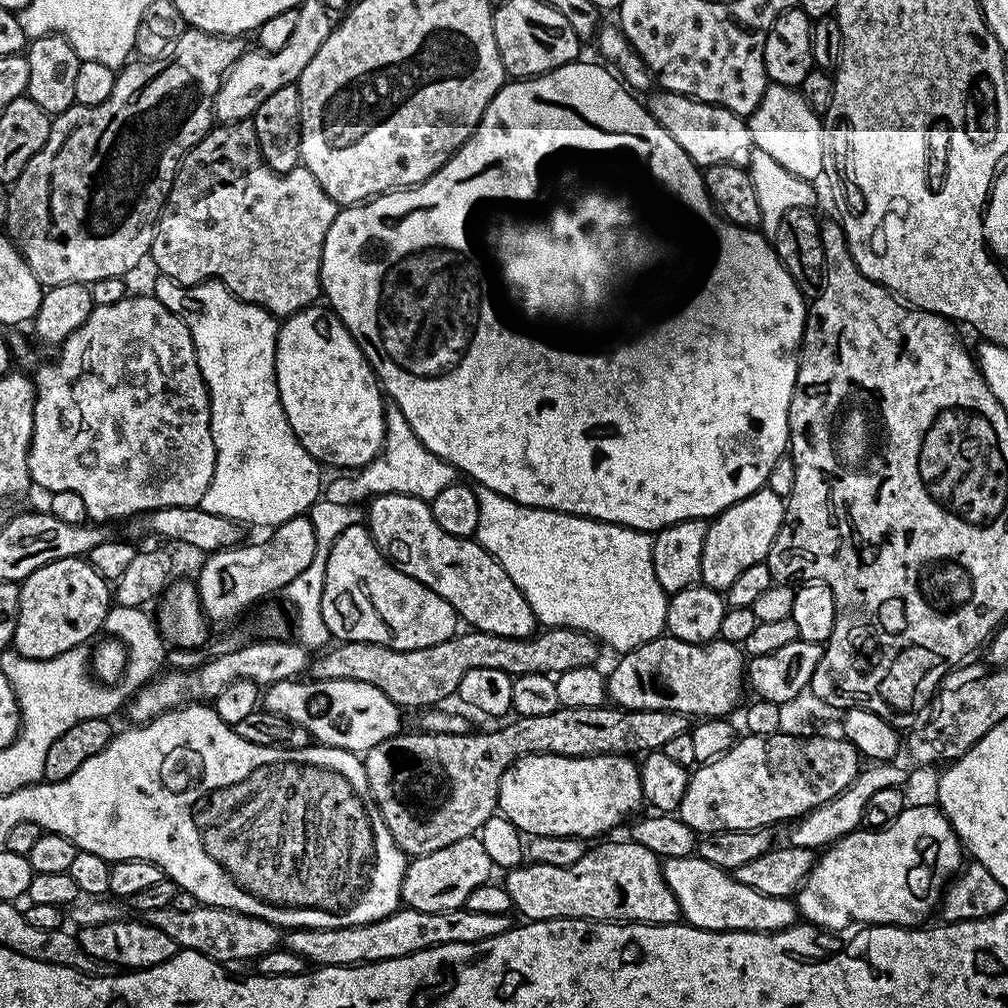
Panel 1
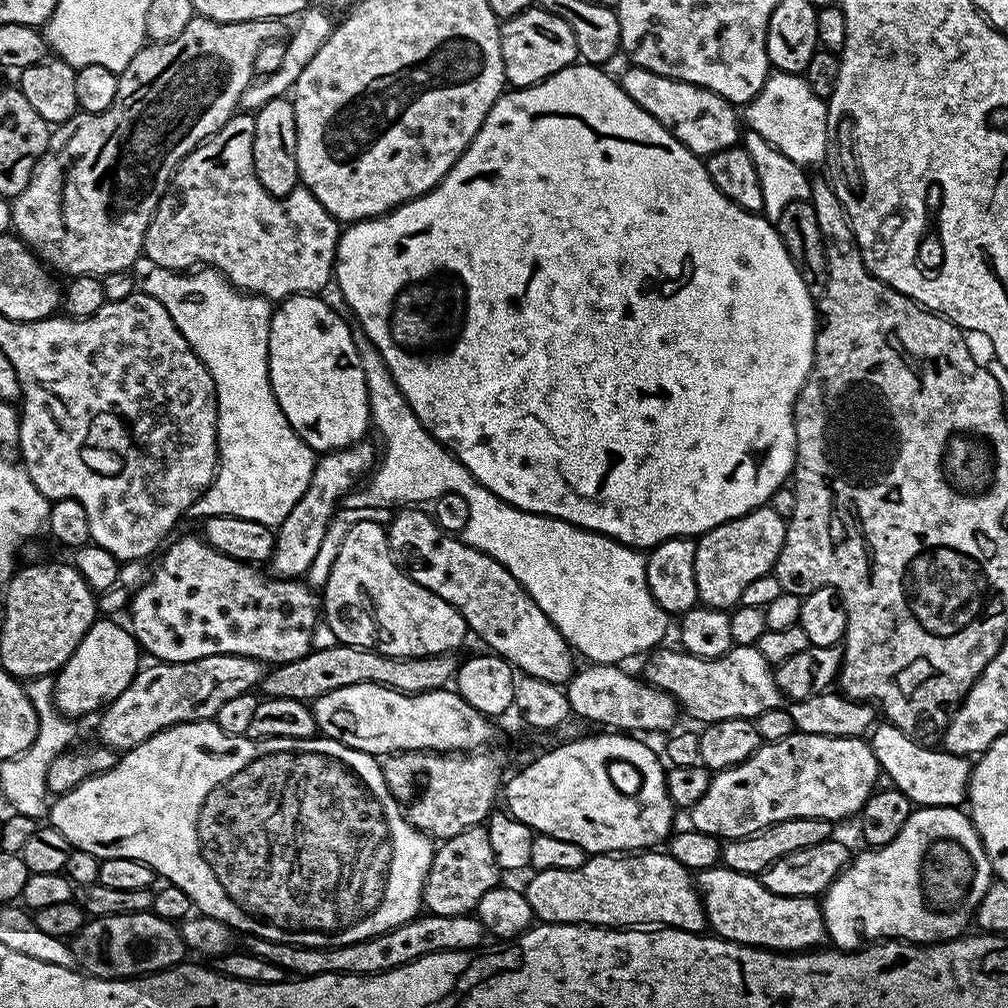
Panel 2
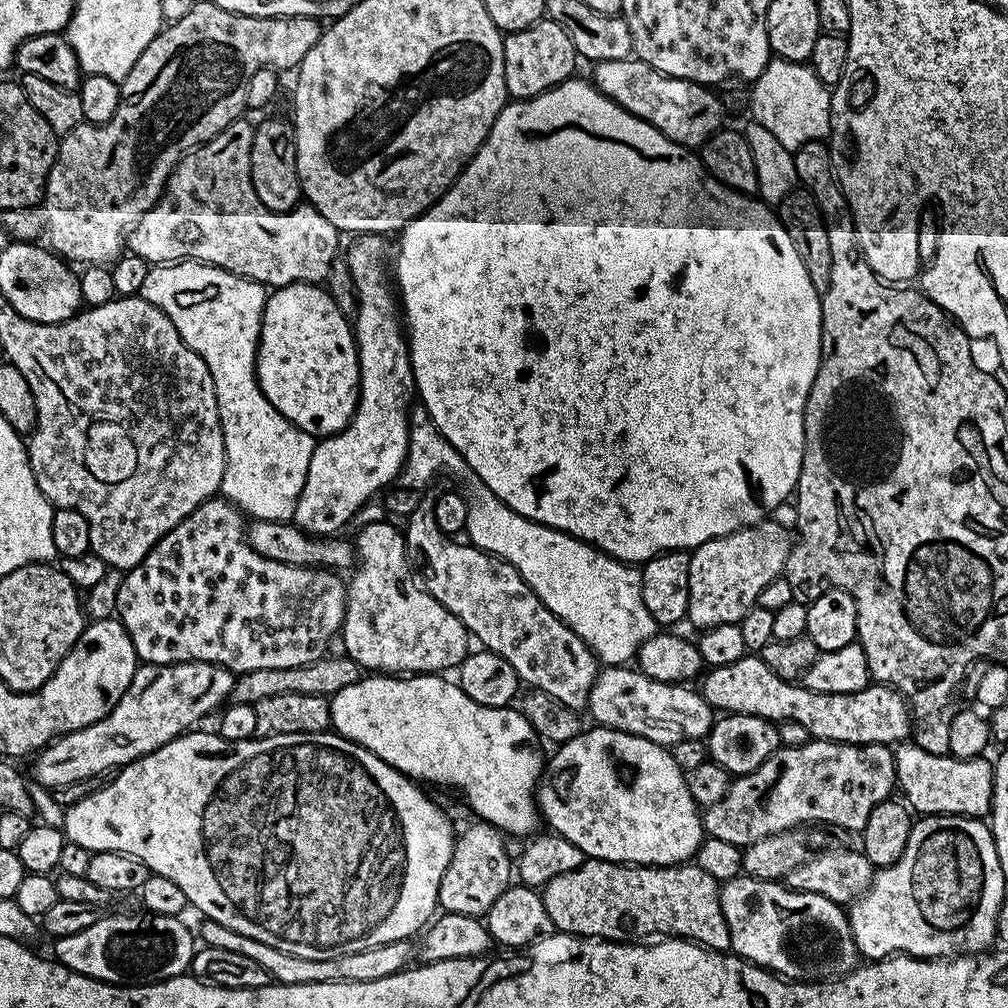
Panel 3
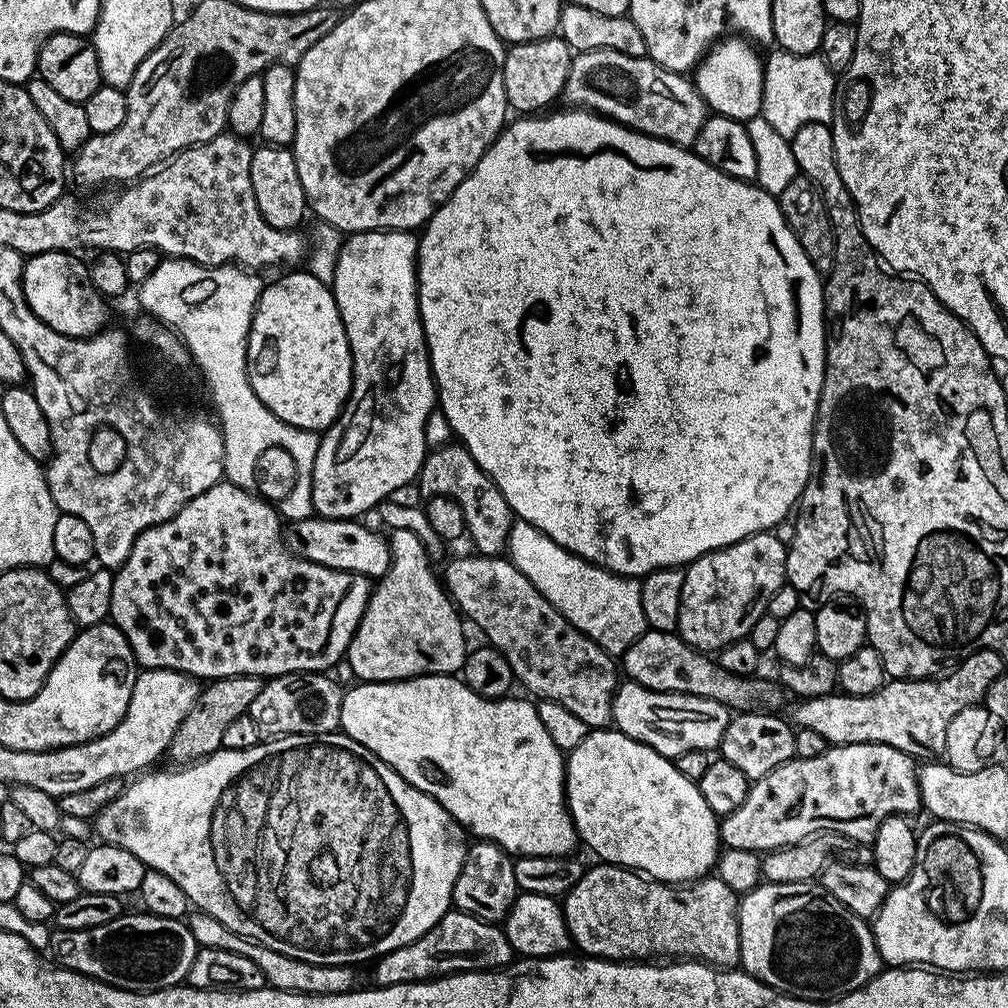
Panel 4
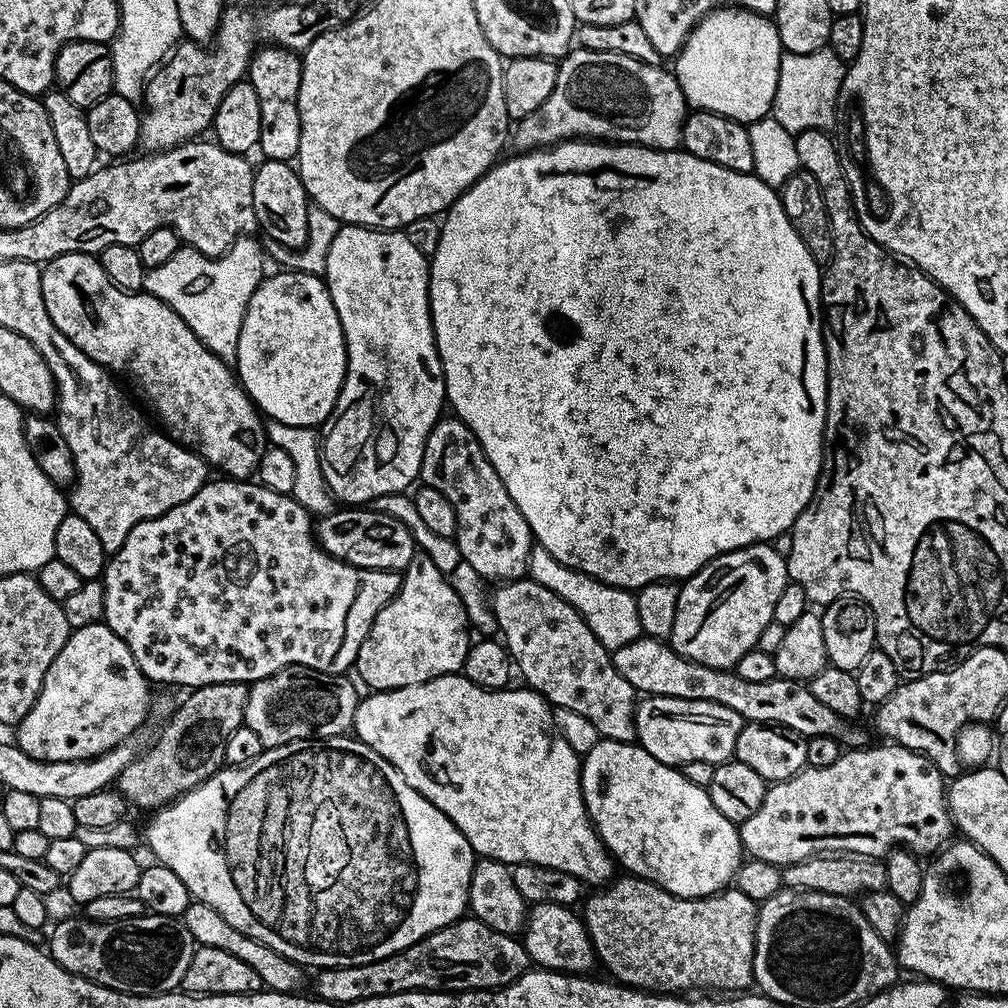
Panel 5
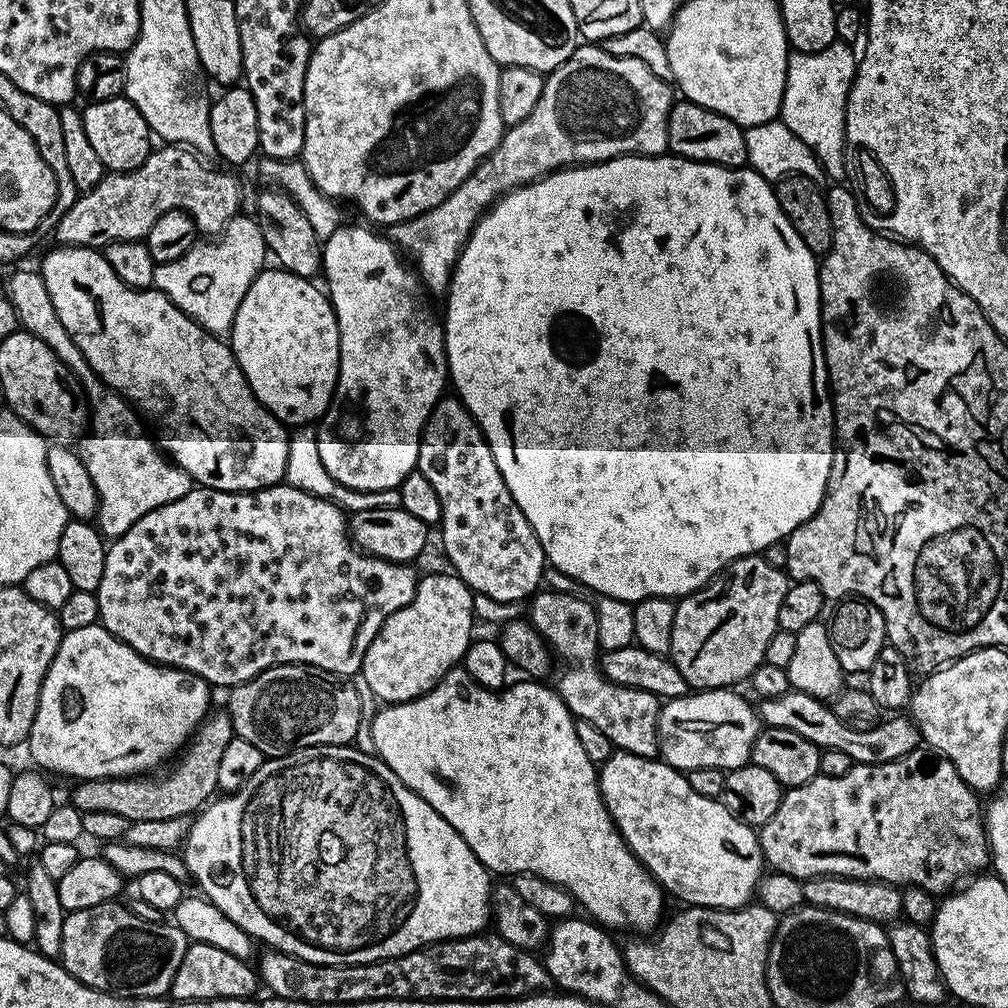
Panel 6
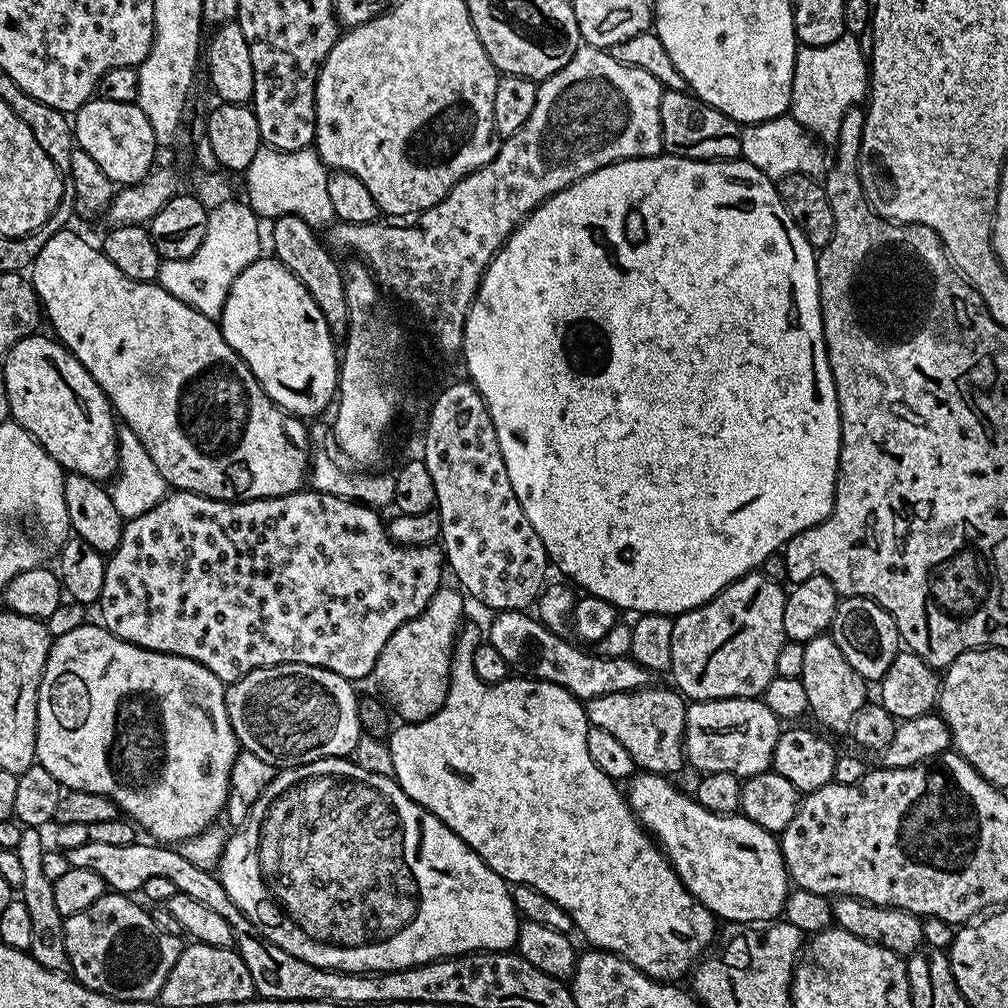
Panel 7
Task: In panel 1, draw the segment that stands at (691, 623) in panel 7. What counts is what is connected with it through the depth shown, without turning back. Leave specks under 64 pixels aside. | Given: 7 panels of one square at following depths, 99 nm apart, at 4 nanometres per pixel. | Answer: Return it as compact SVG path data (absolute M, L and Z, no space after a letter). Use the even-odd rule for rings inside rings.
M765 486L715 517L708 525L706 546L702 546L700 579L707 588L727 593L742 570L765 563L774 546L774 538L778 538L780 527L784 524L785 511L786 500Z

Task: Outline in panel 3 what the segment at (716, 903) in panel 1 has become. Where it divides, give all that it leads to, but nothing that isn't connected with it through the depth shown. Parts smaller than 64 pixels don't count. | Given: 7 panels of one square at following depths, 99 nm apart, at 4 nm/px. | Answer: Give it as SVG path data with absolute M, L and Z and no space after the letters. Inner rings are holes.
M741 874L723 881L720 901L730 930L731 951L759 968L793 982L823 982L845 976L858 967L861 954L850 928L848 913L841 905L830 902L830 898L822 898L822 894L799 892L775 880L755 880L753 876Z

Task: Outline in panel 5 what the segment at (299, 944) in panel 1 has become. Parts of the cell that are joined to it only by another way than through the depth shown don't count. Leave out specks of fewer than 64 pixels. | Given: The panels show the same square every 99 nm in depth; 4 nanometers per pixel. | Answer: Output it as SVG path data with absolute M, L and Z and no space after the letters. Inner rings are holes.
M193 900L189 904L187 910L184 911L182 923L186 930L190 930L193 940L199 947L214 946L218 950L226 950L230 954L234 954L234 958L242 958L242 962L246 962L246 966L254 966L254 970L258 970L258 978L262 978L265 989L293 994L299 993L303 989L300 987L304 984L305 969L301 965L270 950L270 946L234 930L234 926L230 926L230 922L226 922L226 918L222 918L222 914L218 914L218 910L206 906L200 900Z

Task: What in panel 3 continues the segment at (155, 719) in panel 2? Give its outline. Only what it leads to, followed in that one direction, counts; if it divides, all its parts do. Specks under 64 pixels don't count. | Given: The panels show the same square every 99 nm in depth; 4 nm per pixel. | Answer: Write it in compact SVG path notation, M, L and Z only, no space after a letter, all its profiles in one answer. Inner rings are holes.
M141 663L126 694L122 694L118 706L114 706L106 718L82 730L57 736L48 747L40 749L35 757L36 765L32 768L36 775L35 783L41 788L55 790L123 768L125 764L195 729L203 716L210 715L212 711L215 713L231 697L235 682L234 673L220 664Z

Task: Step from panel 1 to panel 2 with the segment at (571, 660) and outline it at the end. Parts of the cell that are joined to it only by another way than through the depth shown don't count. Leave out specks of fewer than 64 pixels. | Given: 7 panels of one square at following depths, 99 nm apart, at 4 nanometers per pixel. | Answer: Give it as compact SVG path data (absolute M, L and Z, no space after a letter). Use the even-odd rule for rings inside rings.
M338 642L329 648L313 648L302 658L294 658L294 662L269 667L258 688L270 700L294 698L305 702L315 702L330 694L330 690L359 684L381 684L399 692L422 694L448 688L453 683L457 667L457 657L450 652L437 656L387 656Z

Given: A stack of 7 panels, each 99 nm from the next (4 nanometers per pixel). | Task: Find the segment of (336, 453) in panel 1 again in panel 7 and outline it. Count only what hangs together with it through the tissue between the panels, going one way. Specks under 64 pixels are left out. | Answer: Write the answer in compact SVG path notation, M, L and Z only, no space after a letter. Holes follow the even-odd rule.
M261 258L255 260L250 266L246 266L246 270L242 270L242 274L238 274L238 278L234 278L234 286L230 286L230 294L224 303L224 310L218 317L220 331L223 332L226 342L242 357L248 361L248 368L256 375L256 380L262 386L262 390L276 405L284 409L287 413L301 418L309 418L308 416L316 416L324 407L333 403L334 397L338 392L338 348L334 343L334 337L331 330L326 326L326 318L322 314L322 310L318 310L318 302L314 302L314 298L310 298L310 290L306 290L306 286L302 286L302 282L298 282L298 278L275 258Z

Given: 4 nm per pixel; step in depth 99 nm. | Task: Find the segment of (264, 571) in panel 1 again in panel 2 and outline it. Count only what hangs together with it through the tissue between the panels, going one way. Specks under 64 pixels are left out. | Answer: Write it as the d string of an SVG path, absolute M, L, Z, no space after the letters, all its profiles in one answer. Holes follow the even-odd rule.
M368 443L352 444L348 448L321 455L317 459L310 486L306 486L306 494L298 498L298 506L294 506L294 510L290 510L290 514L286 514L286 518L275 529L276 548L273 550L270 568L273 568L271 571L277 577L300 578L307 573L314 557L318 555L318 546L322 546L322 538L326 538L326 530L344 495L351 492L358 482L371 473L378 459L377 445L375 448Z

